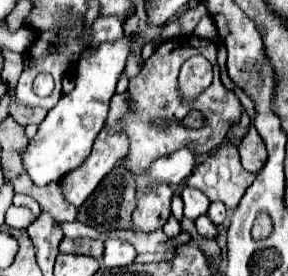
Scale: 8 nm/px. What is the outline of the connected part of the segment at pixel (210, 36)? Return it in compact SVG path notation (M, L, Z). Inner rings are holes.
M203 16L195 28L195 34L201 36L201 38L207 38L207 40L217 40L217 28L211 20L211 16Z

